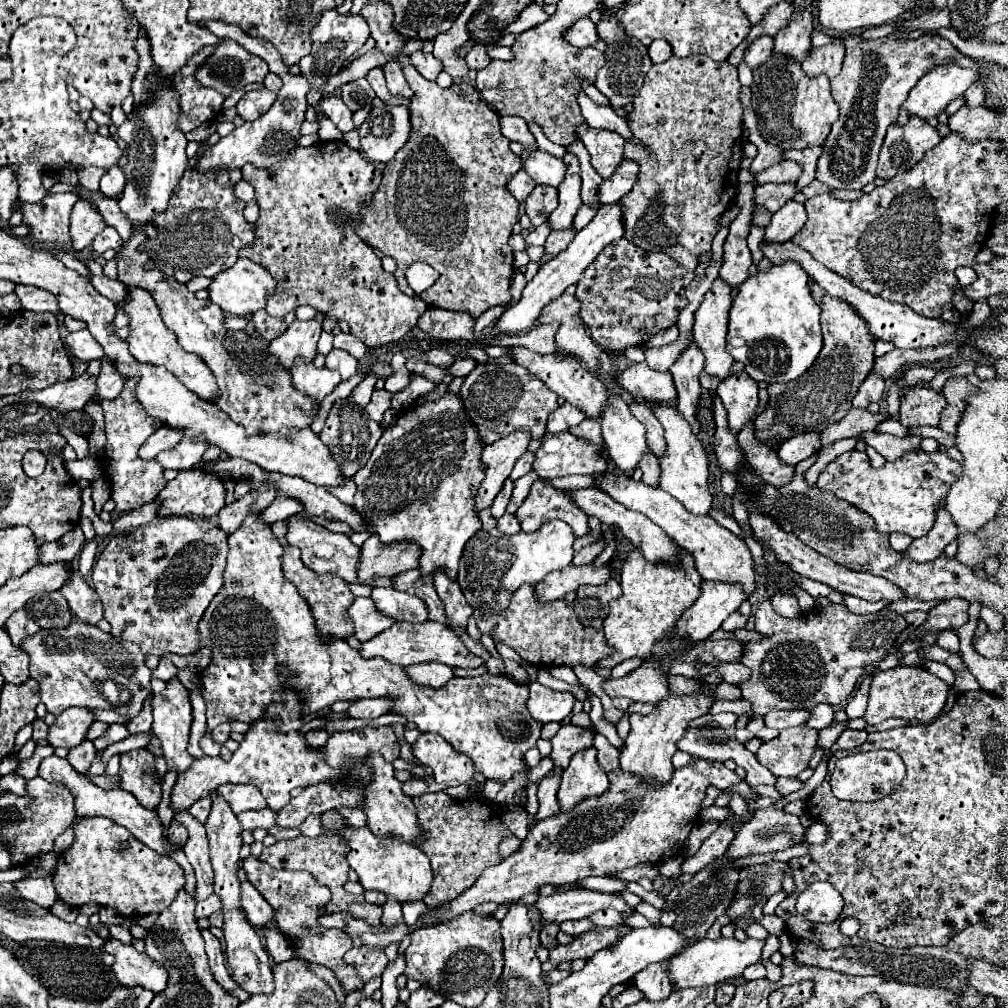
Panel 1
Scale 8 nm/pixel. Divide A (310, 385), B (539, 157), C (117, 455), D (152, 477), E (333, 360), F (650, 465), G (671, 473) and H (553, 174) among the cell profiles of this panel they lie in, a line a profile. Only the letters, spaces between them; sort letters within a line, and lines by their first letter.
A
B H
C D
E
F
G

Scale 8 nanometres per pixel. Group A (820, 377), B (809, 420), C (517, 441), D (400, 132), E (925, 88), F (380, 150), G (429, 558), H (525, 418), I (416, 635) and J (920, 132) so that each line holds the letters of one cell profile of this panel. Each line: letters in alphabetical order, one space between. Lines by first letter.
A B
C
D F
E
G
H
I
J

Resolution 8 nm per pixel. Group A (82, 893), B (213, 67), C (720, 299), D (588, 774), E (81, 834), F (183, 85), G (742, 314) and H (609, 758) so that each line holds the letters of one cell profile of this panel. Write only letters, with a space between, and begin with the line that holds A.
A E
B
C
D
F
G
H

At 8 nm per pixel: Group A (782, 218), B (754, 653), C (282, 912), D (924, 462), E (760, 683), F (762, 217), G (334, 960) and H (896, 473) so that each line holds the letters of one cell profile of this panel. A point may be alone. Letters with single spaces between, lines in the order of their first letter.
A
B E
C G
D H
F

